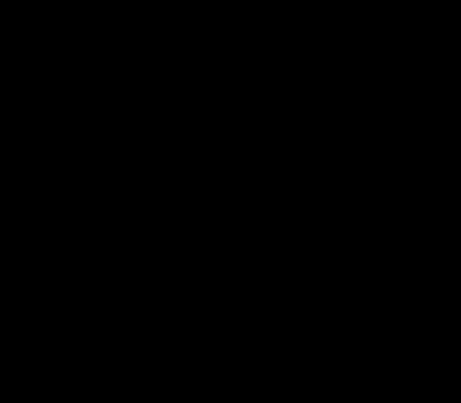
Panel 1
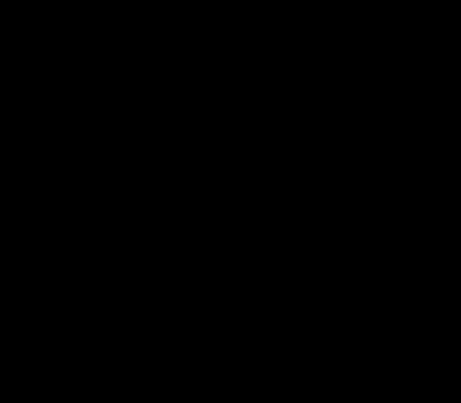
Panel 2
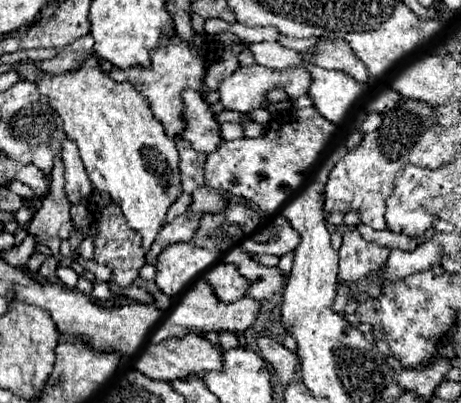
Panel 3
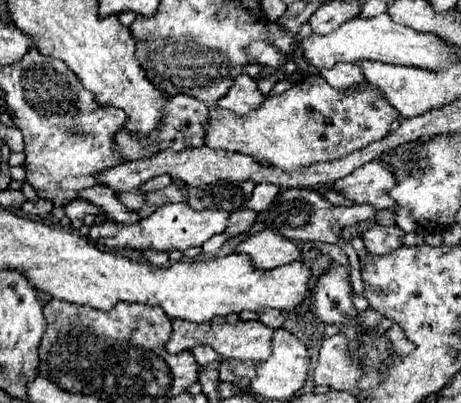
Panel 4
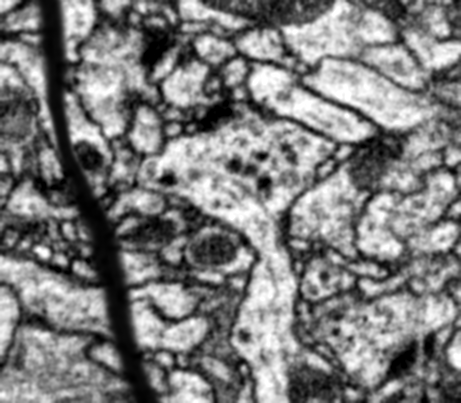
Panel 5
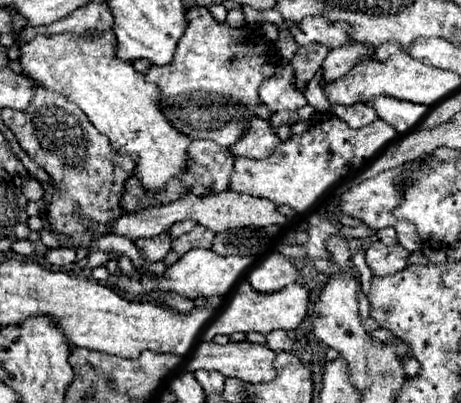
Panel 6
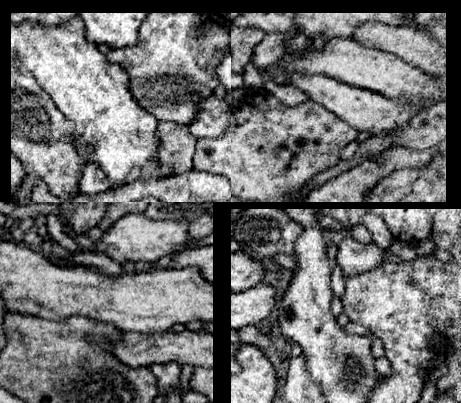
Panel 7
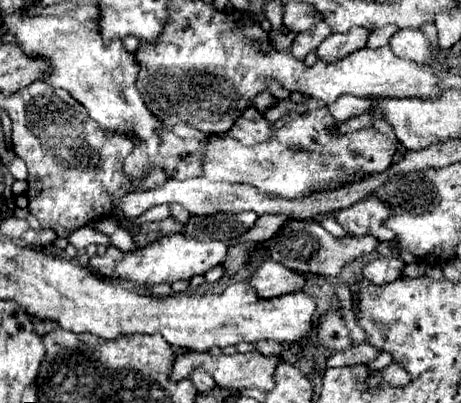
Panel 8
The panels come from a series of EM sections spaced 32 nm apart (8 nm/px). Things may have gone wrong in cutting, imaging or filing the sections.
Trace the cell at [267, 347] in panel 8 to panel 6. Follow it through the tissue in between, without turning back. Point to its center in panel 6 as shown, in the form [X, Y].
[279, 341]

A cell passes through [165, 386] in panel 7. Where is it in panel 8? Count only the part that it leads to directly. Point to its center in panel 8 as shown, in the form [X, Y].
[203, 381]

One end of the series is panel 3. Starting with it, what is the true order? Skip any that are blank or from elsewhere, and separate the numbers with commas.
3, 5, 7, 6, 4, 8

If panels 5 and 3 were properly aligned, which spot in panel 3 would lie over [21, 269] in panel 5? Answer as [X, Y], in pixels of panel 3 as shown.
[49, 293]

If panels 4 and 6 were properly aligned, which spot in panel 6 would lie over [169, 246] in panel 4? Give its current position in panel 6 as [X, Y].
[195, 293]

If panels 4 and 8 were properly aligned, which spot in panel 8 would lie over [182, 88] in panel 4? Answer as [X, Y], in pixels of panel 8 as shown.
[185, 118]

